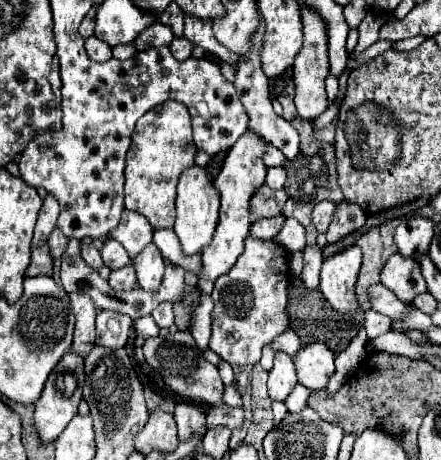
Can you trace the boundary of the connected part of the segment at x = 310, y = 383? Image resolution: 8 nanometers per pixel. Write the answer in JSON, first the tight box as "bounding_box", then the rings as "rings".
{"bounding_box":[296,342,334,390],"rings":[[[322,342],[304,346],[296,356],[296,374],[298,382],[308,390],[324,390],[330,376],[334,374],[334,354]]]}

